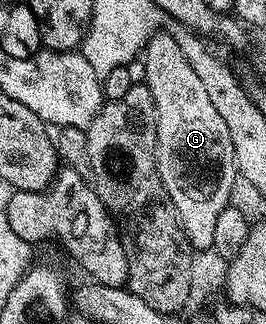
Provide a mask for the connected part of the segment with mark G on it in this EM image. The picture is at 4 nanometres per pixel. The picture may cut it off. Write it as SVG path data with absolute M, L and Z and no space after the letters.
M152 35L144 49L143 60L146 65L144 82L155 101L157 172L161 183L189 246L212 248L215 217L230 206L233 182L239 179L227 121L219 117L203 81L199 81L195 69L191 69L191 61L187 61L173 35Z

